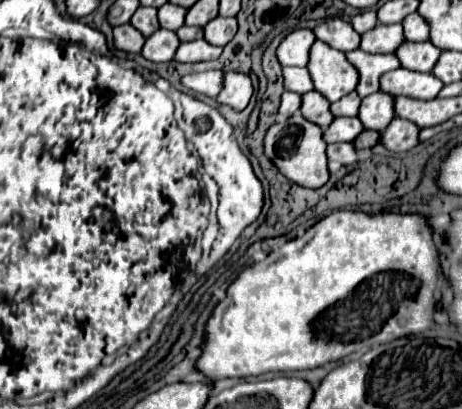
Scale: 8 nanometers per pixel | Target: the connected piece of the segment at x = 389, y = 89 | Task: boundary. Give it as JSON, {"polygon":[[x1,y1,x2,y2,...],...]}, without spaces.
{"polygon":[[393,69,391,73,383,73,379,79,381,91,389,95,405,95,405,97,415,97,415,99,433,99,437,97,439,89,443,83,433,77,431,73,417,73,409,69]]}

